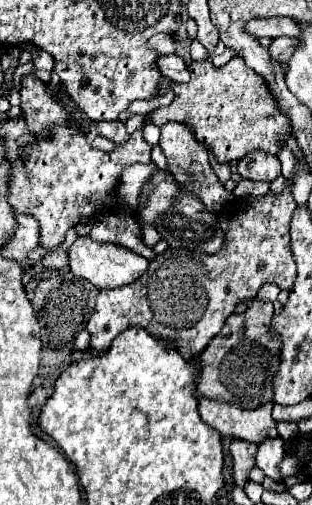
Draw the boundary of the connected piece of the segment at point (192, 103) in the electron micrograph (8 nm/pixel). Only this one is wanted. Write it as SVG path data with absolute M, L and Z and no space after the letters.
M233 57L223 67L215 67L211 61L191 61L189 73L189 83L173 83L173 103L149 115L155 125L161 127L167 121L187 123L193 127L195 137L213 149L219 163L241 159L257 149L273 155L293 135L289 117L281 111L277 99L273 99L269 83L247 67L241 57Z

